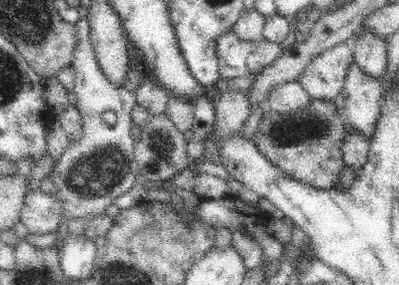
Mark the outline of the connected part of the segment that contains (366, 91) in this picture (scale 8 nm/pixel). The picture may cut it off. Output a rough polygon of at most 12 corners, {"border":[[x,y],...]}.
{"border":[[355,62],[342,94],[352,129],[371,138],[382,82]]}

